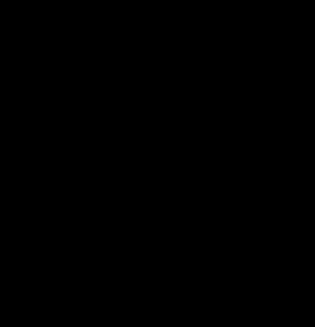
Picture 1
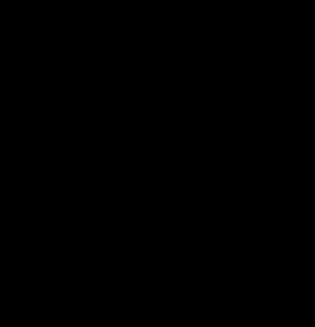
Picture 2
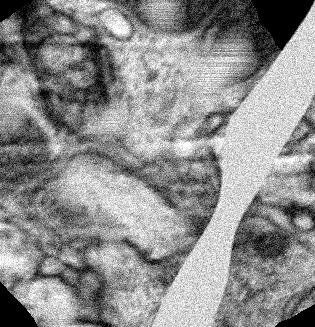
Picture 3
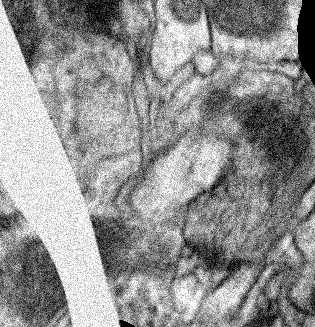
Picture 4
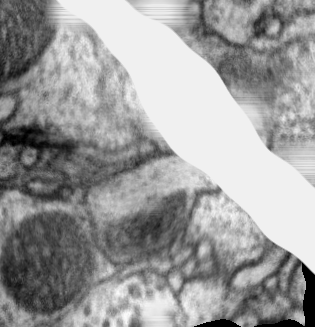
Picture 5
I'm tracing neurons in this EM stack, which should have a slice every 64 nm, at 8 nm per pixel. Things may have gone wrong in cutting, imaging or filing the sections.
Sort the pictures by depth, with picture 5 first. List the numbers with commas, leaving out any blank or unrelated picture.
5, 3, 4

